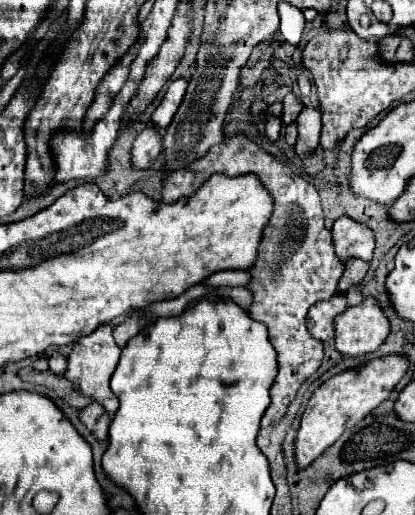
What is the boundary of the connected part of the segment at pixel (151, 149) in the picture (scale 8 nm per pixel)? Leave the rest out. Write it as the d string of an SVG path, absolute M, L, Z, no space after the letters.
M146 126L132 144L132 166L136 170L150 168L152 162L158 158L160 150L162 150L160 132L154 130L154 126Z

